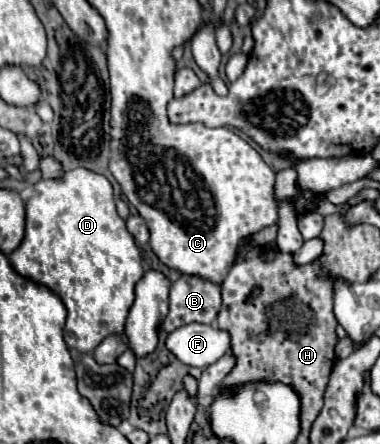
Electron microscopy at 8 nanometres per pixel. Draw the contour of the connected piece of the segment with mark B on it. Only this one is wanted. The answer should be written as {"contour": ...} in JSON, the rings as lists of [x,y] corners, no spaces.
{"contour":[[[179,276],[171,286],[169,314],[163,322],[165,332],[191,322],[211,324],[221,310],[221,286],[199,276]]]}

